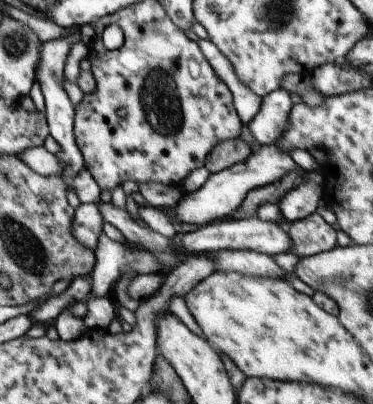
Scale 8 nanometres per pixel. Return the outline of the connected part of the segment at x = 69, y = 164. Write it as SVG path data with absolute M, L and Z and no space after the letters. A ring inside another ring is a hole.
M79 29L78 32L71 32L70 35L64 35L57 39L42 42L39 47L39 63L35 69L35 79L41 88L41 93L45 103L45 118L47 121L49 136L54 138L54 141L58 143L61 149L55 156L63 163L63 175L60 176L60 179L64 181L67 187L67 202L72 209L76 209L80 205L77 195L74 195L73 189L71 188L71 181L83 166L83 157L81 156L78 147L76 147L73 136L73 117L75 116L75 107L70 103L70 99L66 96L66 92L64 92L64 89L62 88L62 79L66 78L63 69L65 67L68 52L78 41Z

